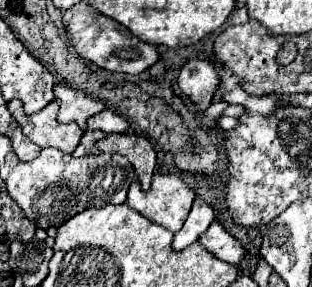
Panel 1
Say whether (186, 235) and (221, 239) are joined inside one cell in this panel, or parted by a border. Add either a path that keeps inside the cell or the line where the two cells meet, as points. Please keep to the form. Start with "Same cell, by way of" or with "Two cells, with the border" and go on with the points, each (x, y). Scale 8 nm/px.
Two cells, with the border (198, 241), (198, 239), (201, 237), (201, 234), (204, 234), (207, 231), (207, 228), (211, 225), (211, 222), (214, 222), (214, 220)

